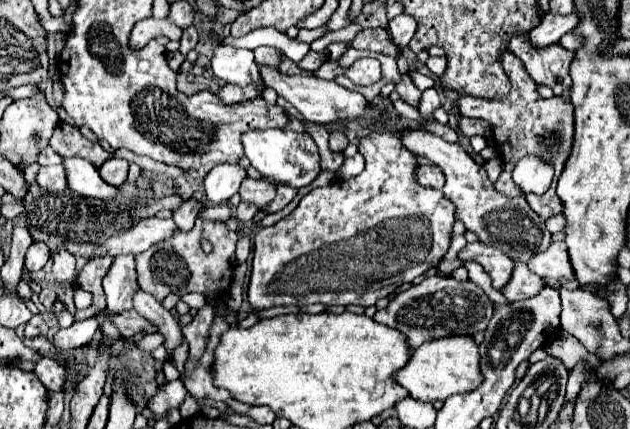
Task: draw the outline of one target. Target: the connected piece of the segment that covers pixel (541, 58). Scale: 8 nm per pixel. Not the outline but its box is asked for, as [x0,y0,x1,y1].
[506,33,574,95]

